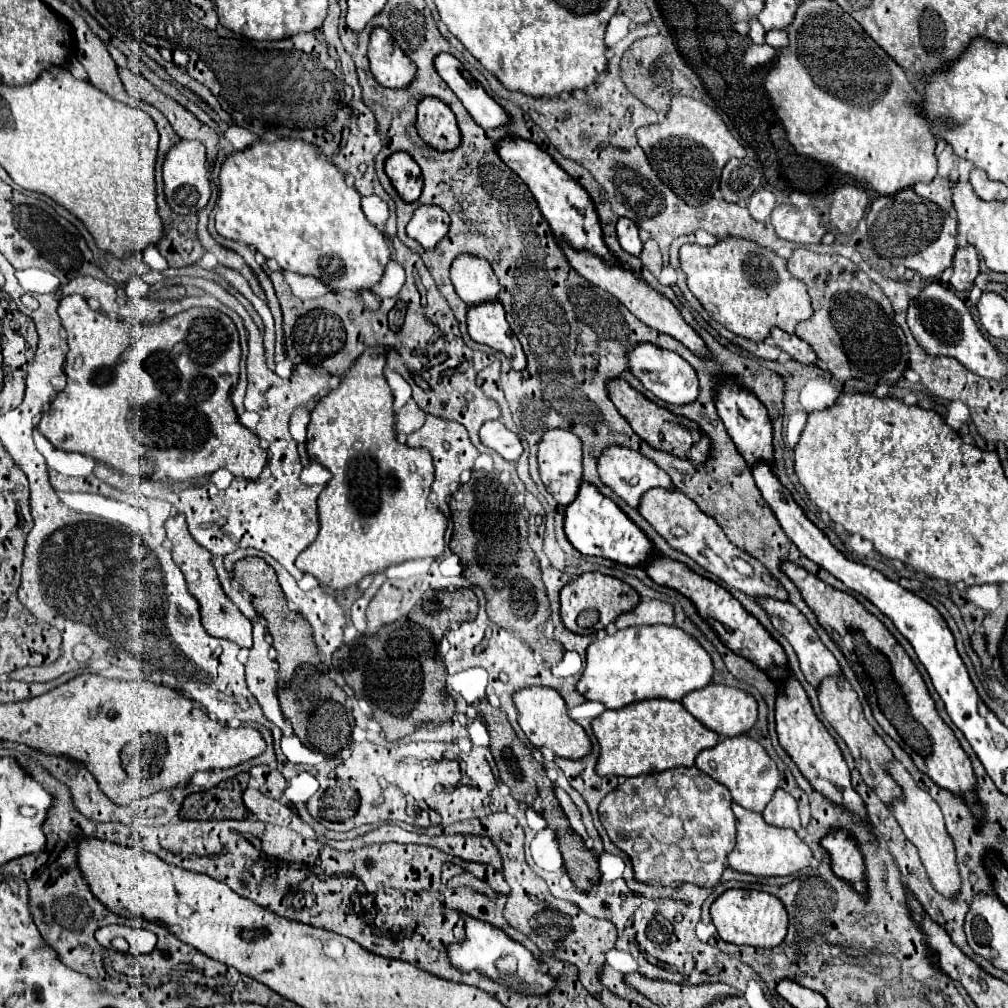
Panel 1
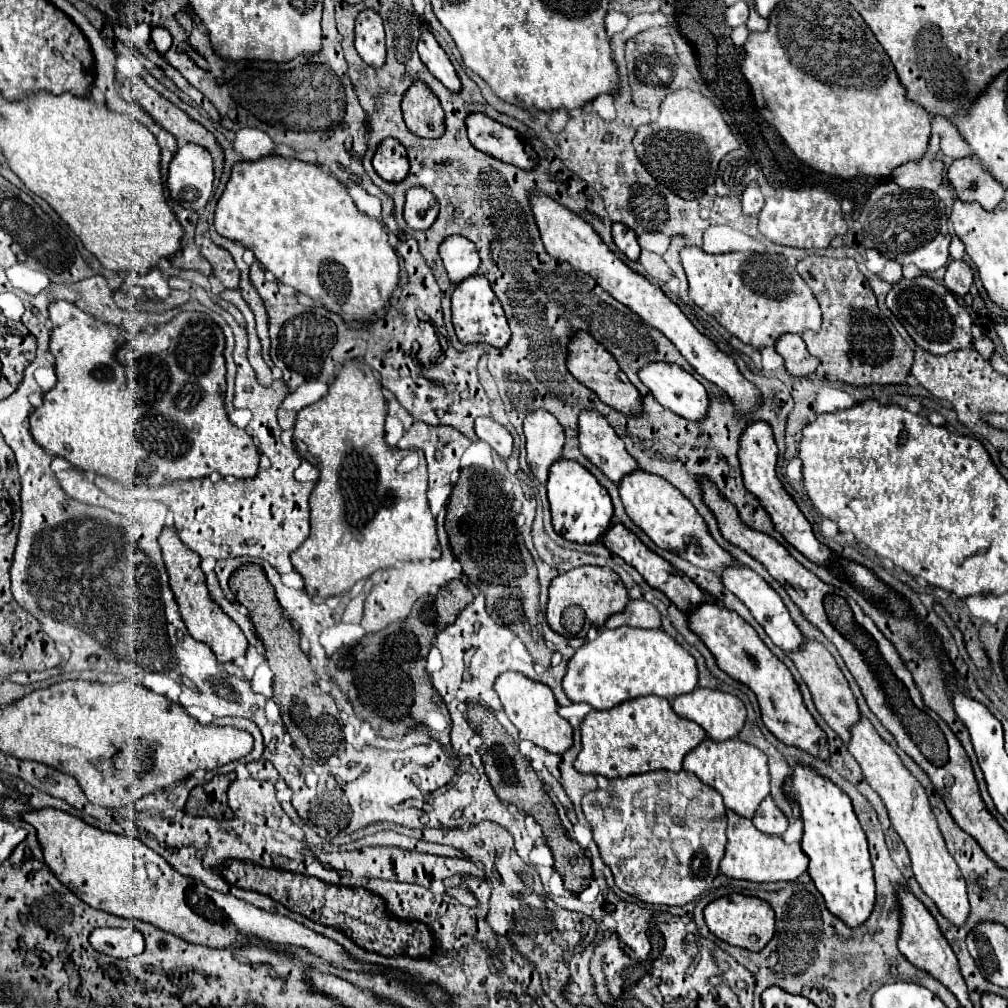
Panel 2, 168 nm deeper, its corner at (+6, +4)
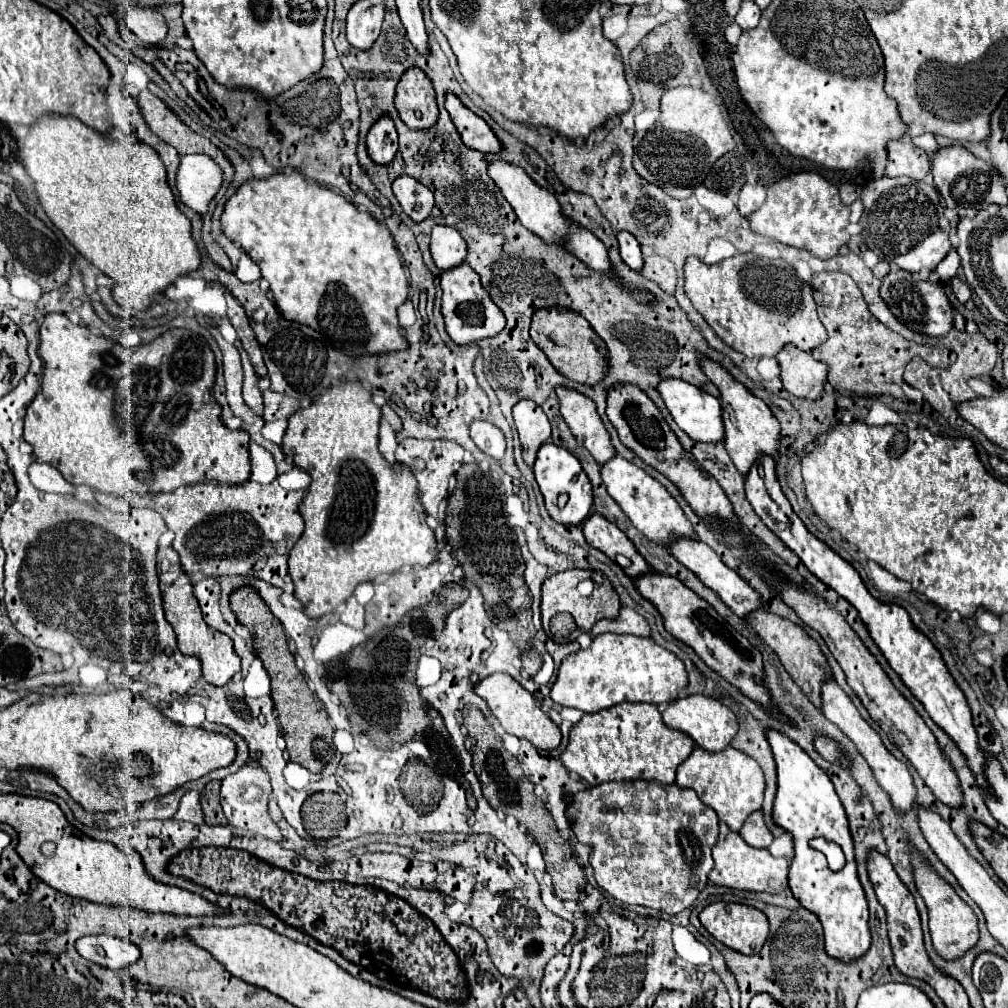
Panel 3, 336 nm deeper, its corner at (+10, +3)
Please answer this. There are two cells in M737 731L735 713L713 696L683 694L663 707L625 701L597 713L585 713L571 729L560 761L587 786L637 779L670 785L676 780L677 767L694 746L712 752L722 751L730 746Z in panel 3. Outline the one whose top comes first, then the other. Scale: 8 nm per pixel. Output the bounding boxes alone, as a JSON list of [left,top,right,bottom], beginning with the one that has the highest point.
[[663,694,738,752],[560,701,696,786]]

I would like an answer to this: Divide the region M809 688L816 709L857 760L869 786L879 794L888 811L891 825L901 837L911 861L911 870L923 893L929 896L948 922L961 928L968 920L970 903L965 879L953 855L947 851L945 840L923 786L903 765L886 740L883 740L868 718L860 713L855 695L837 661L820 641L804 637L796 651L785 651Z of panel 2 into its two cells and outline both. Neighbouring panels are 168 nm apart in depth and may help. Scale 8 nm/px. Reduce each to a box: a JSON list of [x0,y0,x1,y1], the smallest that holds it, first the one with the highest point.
[[784,636,860,745],[846,713,970,928]]

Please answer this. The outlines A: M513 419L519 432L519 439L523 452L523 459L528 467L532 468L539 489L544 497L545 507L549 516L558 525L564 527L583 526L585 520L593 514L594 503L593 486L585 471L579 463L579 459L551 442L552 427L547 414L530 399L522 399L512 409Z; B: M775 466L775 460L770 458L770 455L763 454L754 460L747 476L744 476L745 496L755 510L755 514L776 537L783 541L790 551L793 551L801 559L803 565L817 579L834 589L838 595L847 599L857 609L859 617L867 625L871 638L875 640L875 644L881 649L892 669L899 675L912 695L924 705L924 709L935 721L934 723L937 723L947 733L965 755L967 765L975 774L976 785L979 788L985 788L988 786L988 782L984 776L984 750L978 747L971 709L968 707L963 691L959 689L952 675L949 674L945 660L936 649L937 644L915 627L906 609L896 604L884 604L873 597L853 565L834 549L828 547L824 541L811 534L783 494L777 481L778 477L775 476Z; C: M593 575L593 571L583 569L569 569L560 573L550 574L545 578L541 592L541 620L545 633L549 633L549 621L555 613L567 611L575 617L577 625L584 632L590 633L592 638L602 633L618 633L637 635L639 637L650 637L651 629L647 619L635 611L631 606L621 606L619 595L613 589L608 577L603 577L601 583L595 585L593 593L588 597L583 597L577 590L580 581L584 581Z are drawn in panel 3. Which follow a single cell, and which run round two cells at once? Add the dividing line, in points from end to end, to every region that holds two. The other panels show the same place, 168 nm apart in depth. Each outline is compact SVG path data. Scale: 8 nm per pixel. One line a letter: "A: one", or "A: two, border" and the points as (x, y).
A: two, border (550, 442), (547, 442), (536, 453), (533, 467)
B: one
C: two, border (622, 606), (616, 617), (612, 619), (601, 618), (590, 629), (590, 632)

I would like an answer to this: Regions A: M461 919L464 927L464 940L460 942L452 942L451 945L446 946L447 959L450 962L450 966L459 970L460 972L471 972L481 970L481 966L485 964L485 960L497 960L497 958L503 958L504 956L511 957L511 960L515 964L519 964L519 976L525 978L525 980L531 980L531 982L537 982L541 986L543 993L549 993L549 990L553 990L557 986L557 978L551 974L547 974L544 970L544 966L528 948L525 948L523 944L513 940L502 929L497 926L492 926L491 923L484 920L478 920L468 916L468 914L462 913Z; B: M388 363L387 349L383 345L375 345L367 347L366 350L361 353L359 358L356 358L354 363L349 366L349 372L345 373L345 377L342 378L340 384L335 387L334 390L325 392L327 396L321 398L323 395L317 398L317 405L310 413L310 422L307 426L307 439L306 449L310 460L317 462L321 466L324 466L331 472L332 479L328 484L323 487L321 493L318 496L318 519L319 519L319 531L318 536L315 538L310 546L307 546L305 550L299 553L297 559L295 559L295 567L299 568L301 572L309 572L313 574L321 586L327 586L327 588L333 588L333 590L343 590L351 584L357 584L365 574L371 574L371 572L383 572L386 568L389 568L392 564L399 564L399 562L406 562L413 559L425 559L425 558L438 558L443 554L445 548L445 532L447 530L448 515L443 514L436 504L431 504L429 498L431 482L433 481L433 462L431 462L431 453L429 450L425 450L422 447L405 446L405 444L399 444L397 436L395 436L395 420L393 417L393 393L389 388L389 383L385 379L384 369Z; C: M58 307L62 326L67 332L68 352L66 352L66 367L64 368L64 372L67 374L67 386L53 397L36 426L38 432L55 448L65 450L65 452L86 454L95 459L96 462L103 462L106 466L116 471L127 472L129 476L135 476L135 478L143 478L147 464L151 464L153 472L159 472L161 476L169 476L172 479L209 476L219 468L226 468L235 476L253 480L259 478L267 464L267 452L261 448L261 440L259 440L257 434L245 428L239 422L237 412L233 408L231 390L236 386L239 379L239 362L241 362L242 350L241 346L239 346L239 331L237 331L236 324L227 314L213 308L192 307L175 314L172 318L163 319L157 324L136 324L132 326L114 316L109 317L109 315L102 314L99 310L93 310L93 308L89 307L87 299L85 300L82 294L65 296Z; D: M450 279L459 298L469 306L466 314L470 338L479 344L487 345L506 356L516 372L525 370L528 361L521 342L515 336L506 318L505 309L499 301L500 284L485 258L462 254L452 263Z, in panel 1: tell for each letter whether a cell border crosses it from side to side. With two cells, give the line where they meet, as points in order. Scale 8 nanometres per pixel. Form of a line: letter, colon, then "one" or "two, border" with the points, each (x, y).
A: one
B: one
C: one
D: two, border (498, 301), (484, 301), (469, 307)

